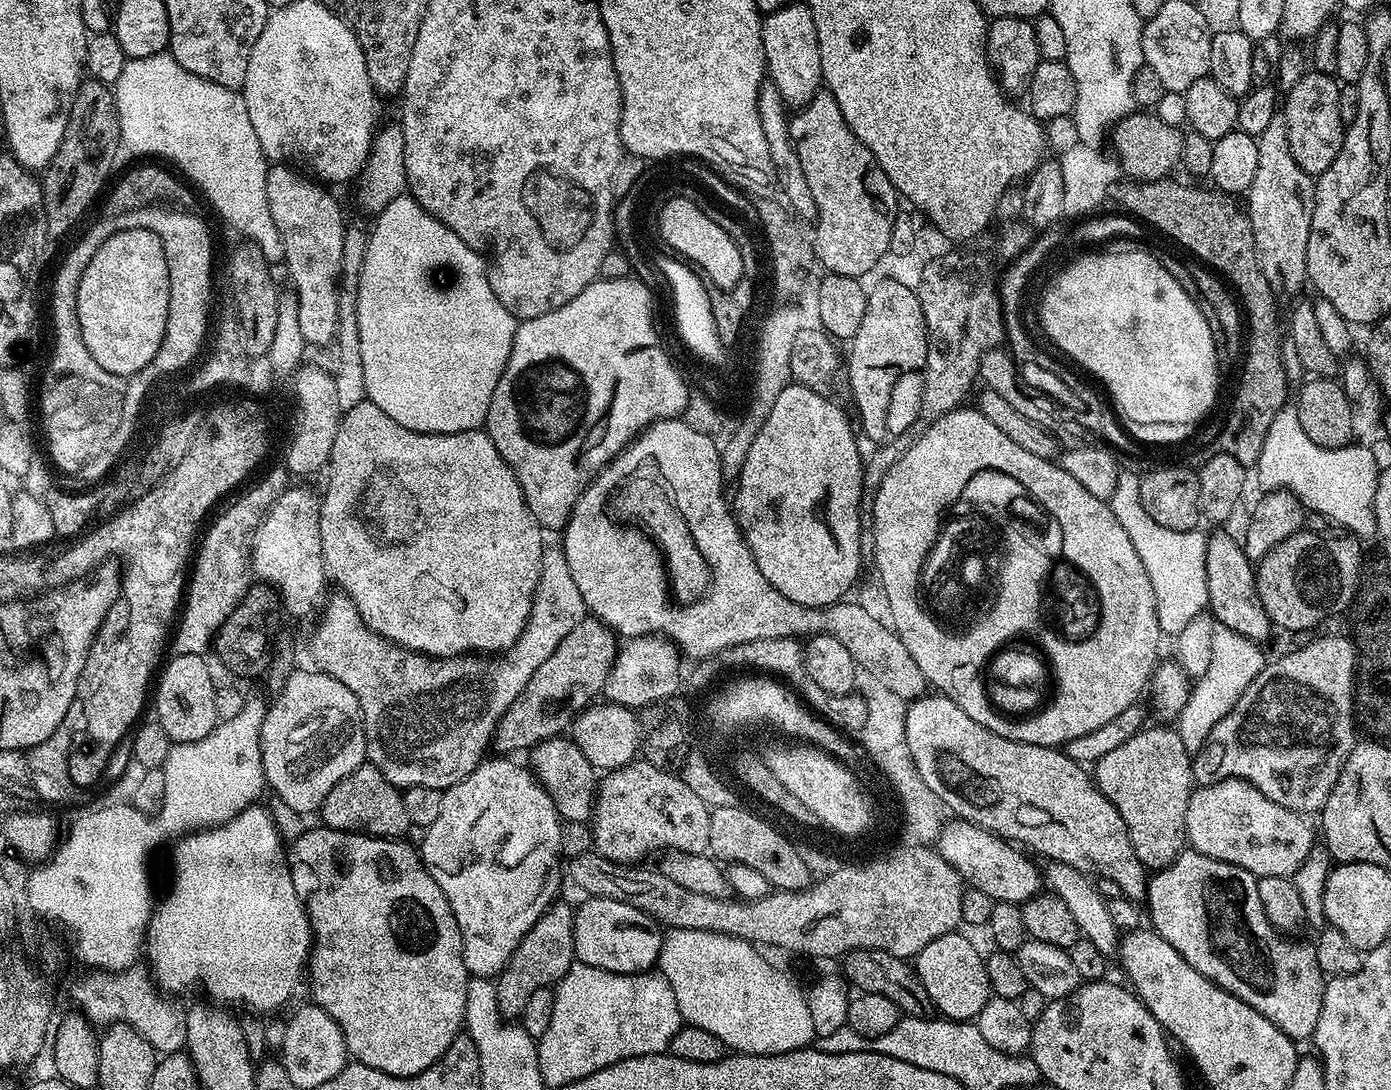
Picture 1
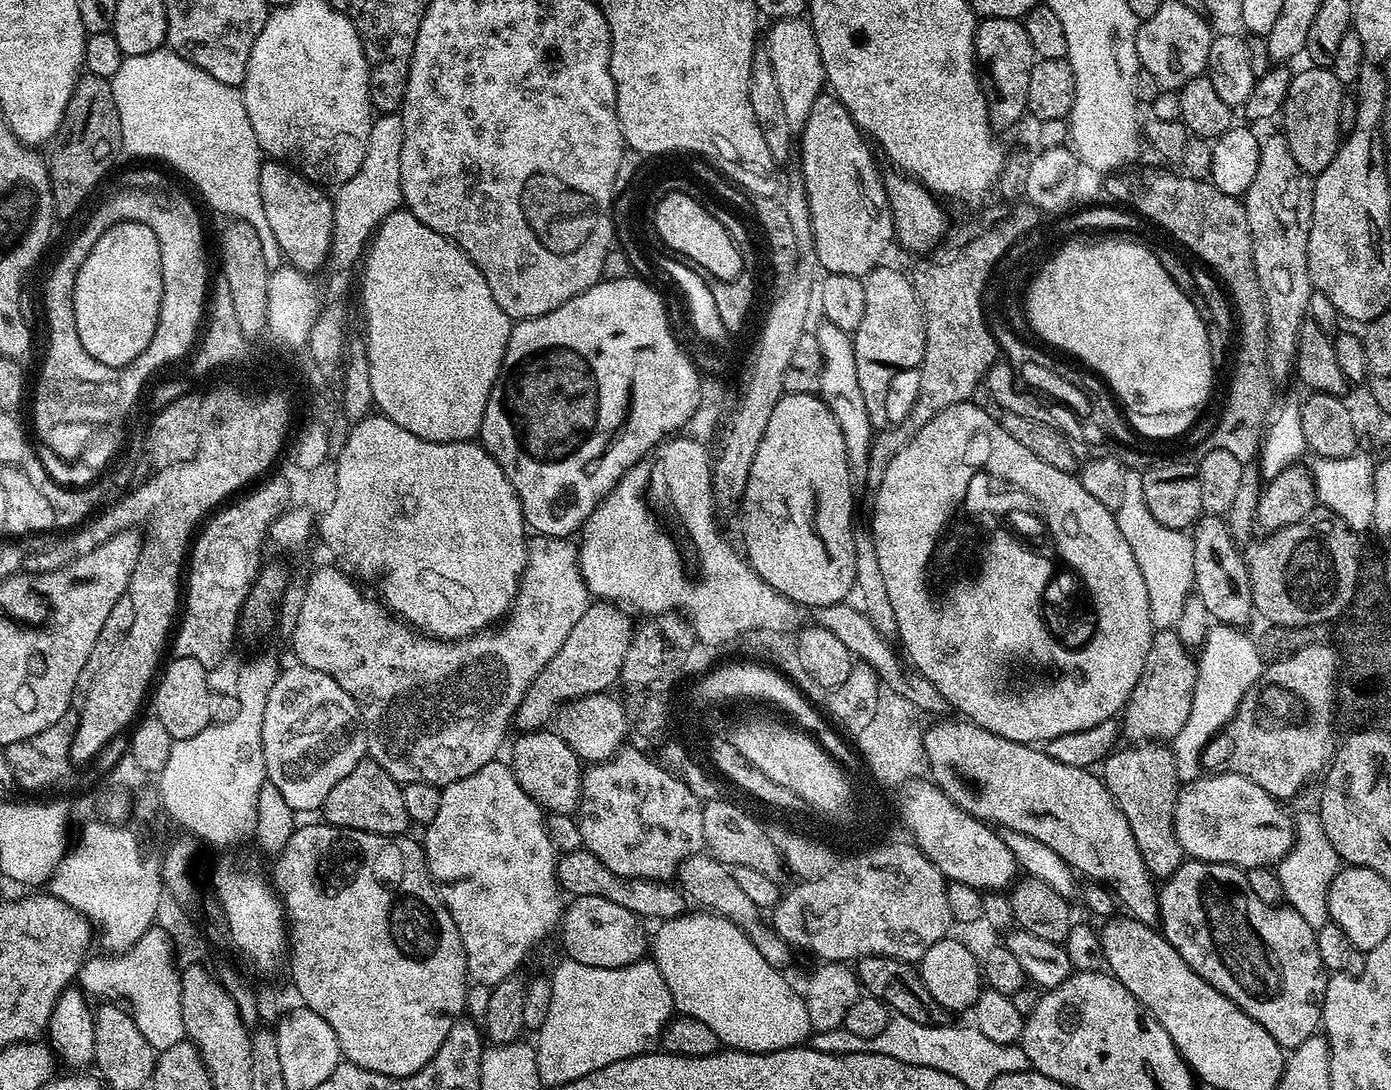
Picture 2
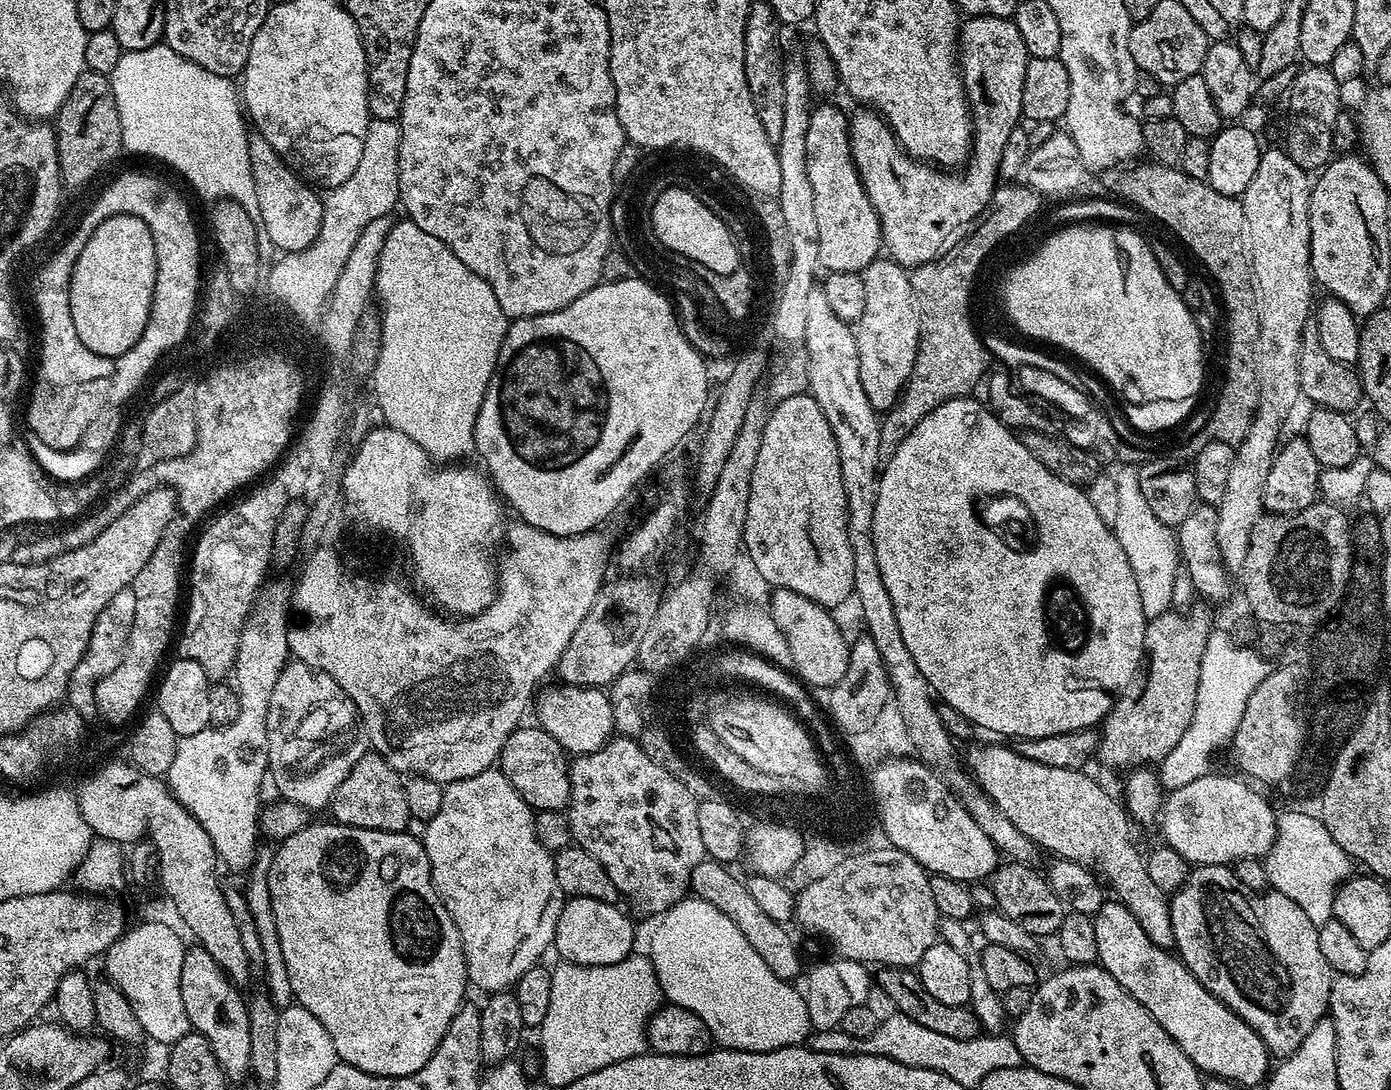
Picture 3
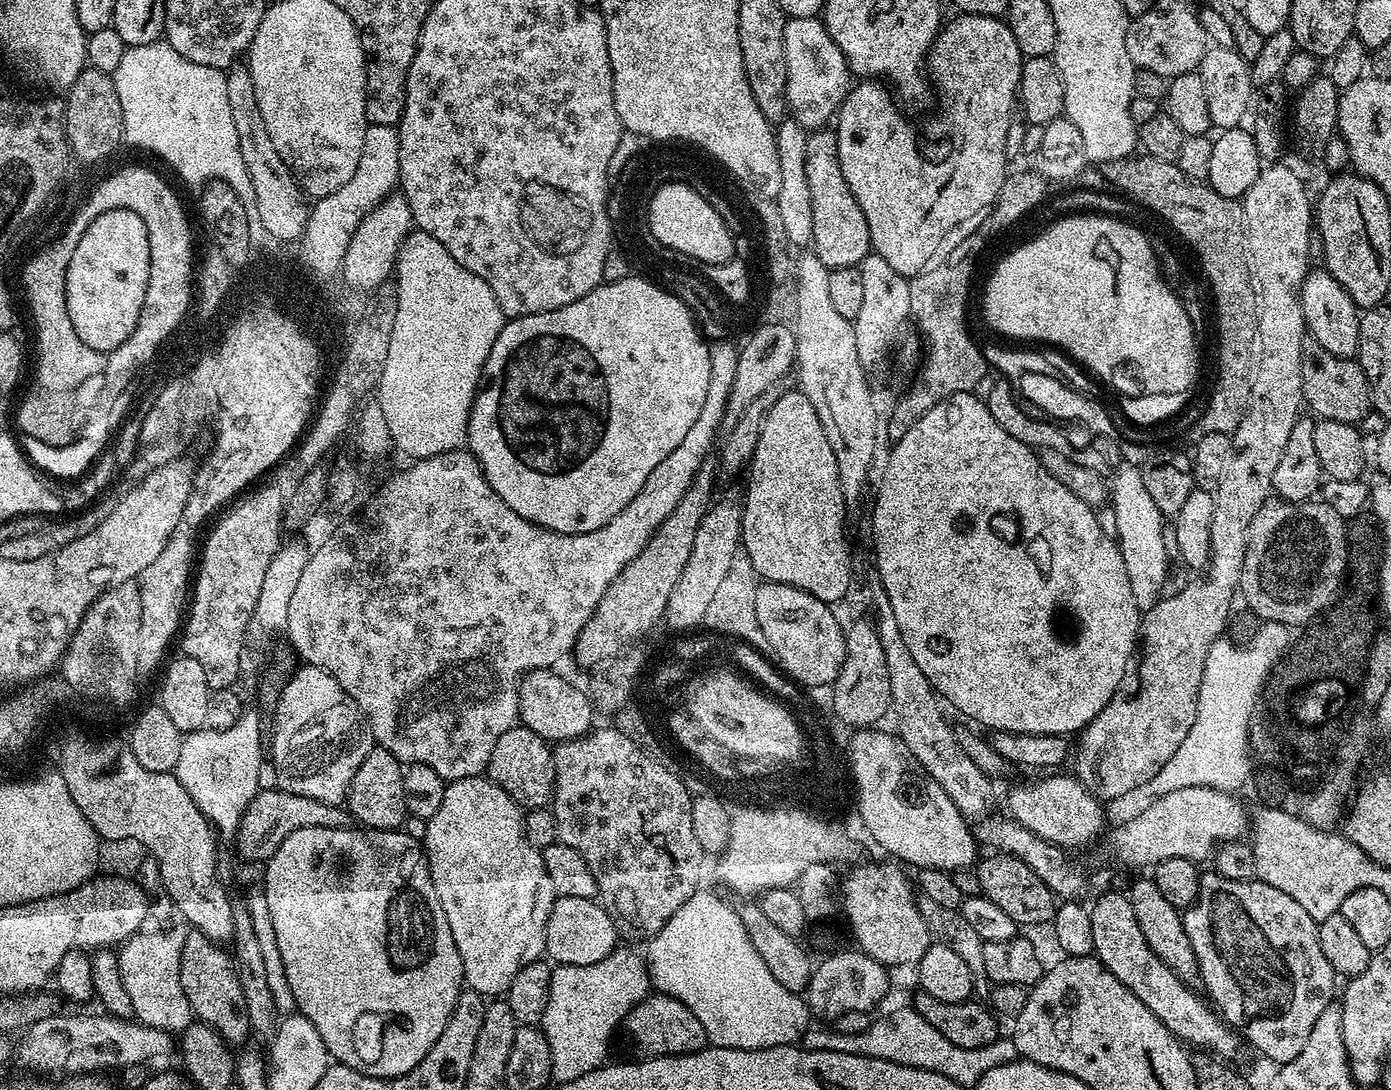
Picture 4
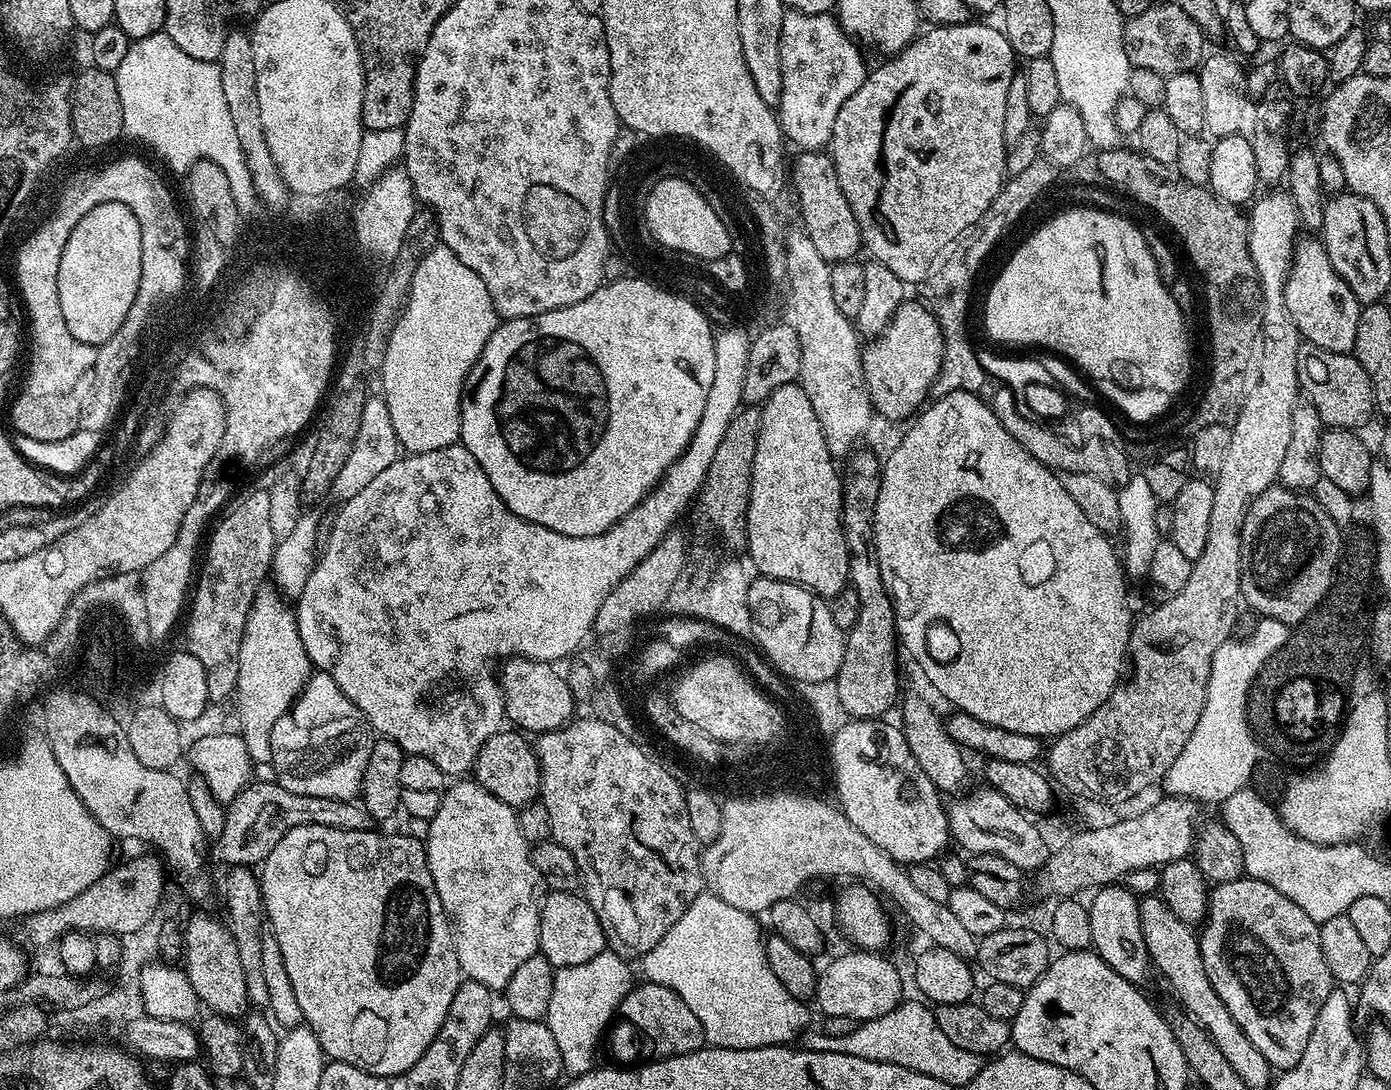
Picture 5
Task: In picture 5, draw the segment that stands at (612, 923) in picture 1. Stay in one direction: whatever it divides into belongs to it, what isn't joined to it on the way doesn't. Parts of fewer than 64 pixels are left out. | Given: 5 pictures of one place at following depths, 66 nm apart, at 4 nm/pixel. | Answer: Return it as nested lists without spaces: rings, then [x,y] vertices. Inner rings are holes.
[[[555,890],[547,894],[549,896],[543,897],[540,906],[538,952],[551,962],[553,969],[578,966],[579,963],[588,962],[590,958],[594,958],[594,954],[605,951],[604,931],[598,922],[598,916],[594,914],[594,910],[583,895]]]

